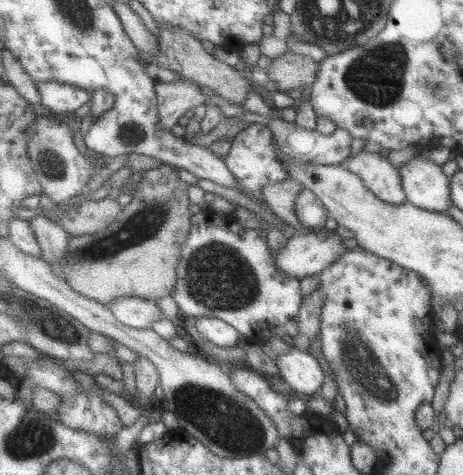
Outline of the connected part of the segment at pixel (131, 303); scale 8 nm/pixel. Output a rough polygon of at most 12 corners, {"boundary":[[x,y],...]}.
{"boundary":[[122,297],[108,308],[126,326],[146,330],[165,319],[157,301]]}

